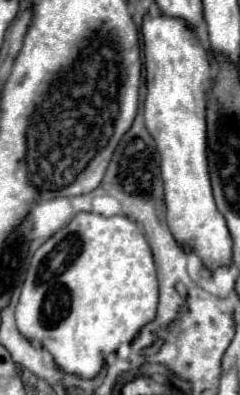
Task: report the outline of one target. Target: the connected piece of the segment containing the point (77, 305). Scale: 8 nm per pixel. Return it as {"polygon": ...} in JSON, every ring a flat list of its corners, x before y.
{"polygon":[[78,213,70,225,66,229,60,229,58,233,54,233,32,257,30,261,30,267,28,267,28,273,26,273,26,281,24,281,24,287,22,287,22,295,20,295,20,301,18,301,18,307,16,307,16,323,18,323,18,329,22,331,24,337,28,339,38,339,42,343,44,349,48,349,56,361,56,365,66,371,66,373,74,373,74,375,80,375,80,377,86,377,86,379,92,379,98,375,102,363,104,363,104,357,112,351,116,351,120,347,120,343,126,343,126,341,132,341,140,329,154,319,156,315,156,303,158,303,158,281,156,281,156,267,154,267,154,261,152,261,152,251,150,251,150,245,146,241,146,235,144,231,140,229,140,225,130,219,130,217,124,217,124,215,116,215,116,217,102,217,102,215,96,215,96,213]]}

